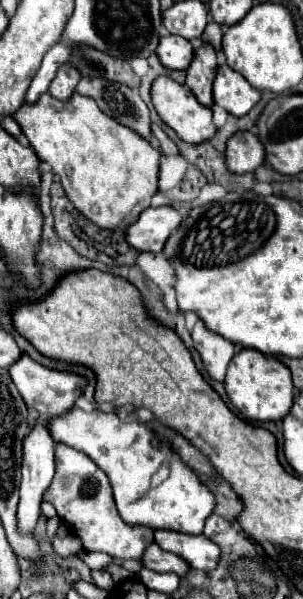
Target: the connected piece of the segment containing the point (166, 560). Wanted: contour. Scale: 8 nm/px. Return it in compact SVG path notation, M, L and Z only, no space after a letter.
M151 544L145 550L145 556L143 556L141 562L143 562L145 568L151 568L155 572L173 572L179 578L183 578L185 574L189 574L193 570L191 564L177 558L177 554L169 554L169 552L161 550L157 544Z

